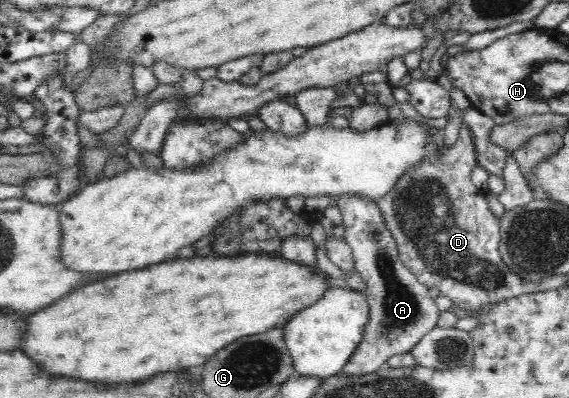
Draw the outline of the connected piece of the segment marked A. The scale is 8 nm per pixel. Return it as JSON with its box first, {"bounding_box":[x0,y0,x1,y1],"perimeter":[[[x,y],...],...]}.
{"bounding_box":[337,194,441,378],"perimeter":[[[344,194],[338,198],[337,205],[343,216],[345,241],[352,249],[355,270],[367,284],[364,293],[369,304],[369,321],[358,348],[338,374],[358,378],[378,372],[394,355],[411,352],[430,330],[438,327],[441,312],[435,299],[430,297],[430,289],[399,258],[398,243],[386,227],[380,205],[359,194]]]}

